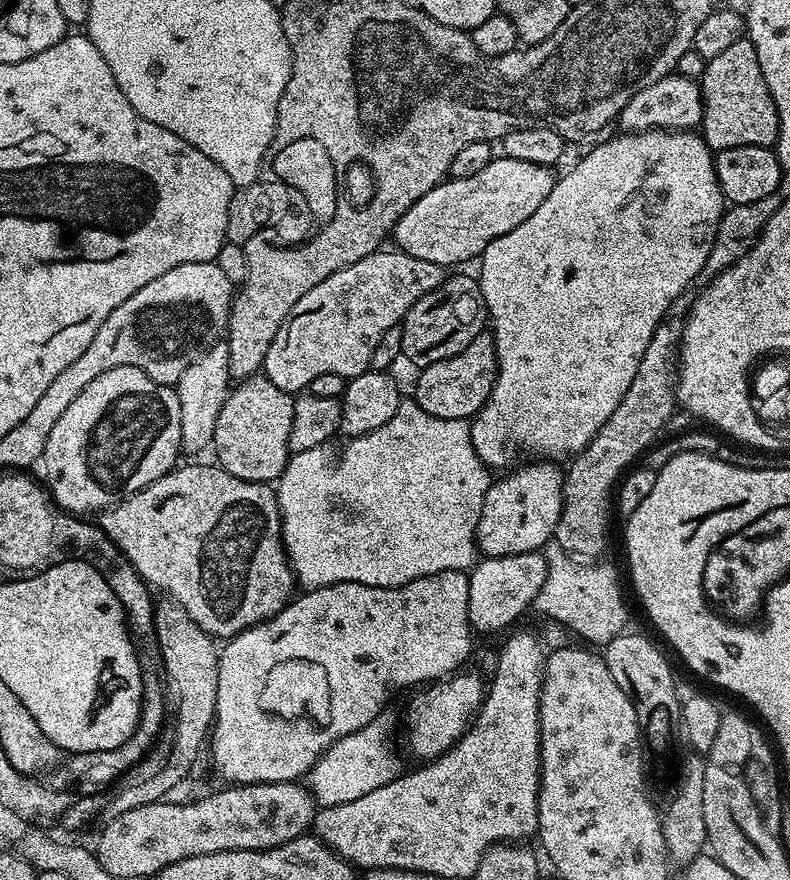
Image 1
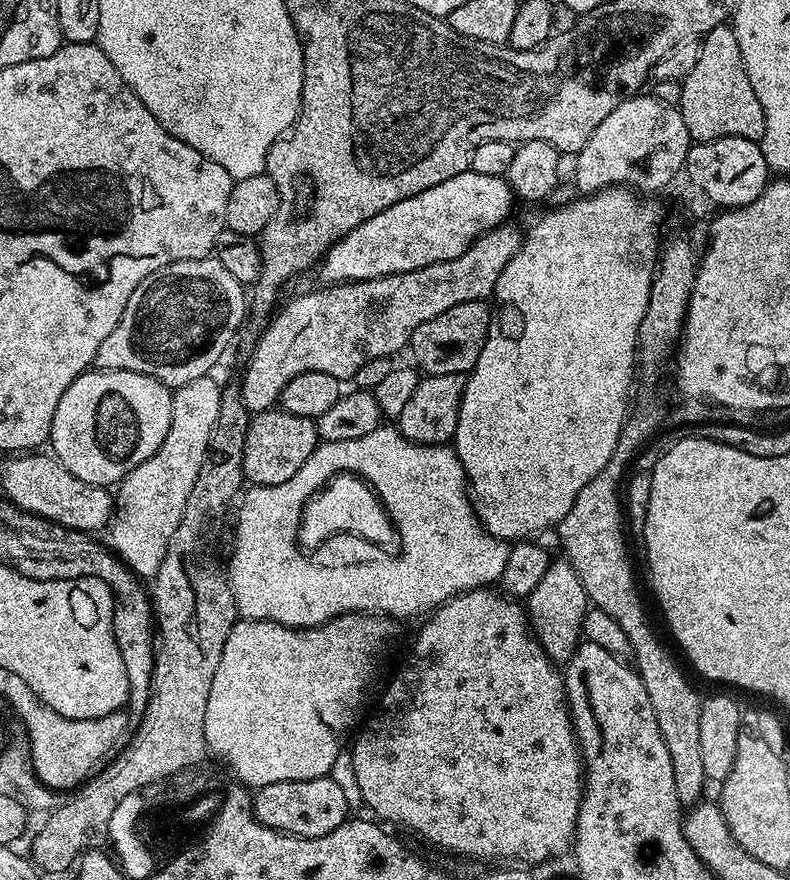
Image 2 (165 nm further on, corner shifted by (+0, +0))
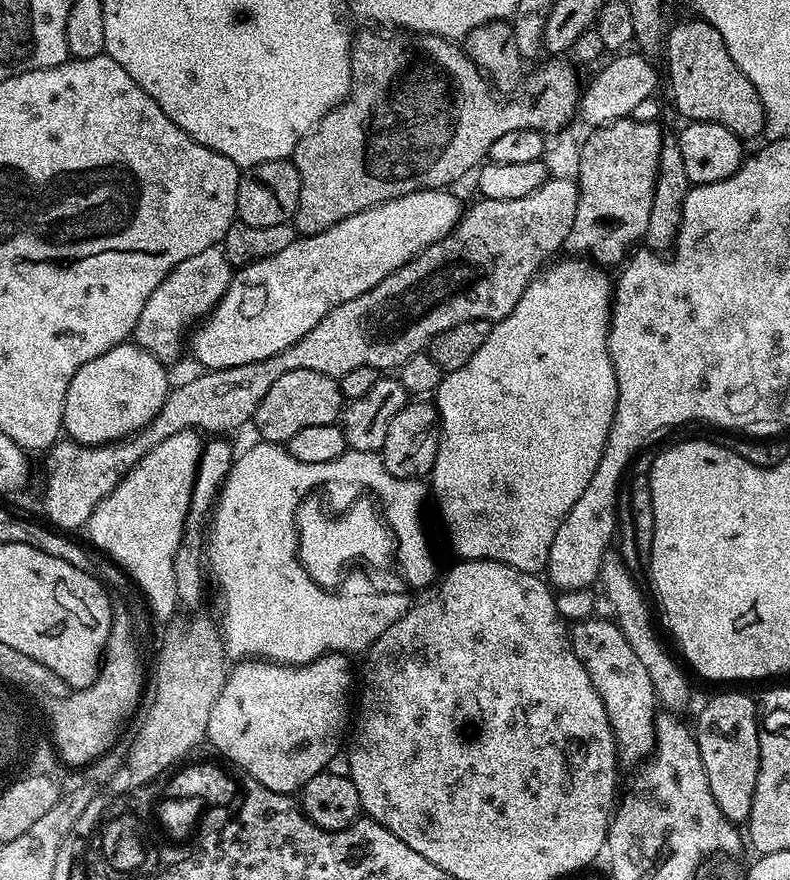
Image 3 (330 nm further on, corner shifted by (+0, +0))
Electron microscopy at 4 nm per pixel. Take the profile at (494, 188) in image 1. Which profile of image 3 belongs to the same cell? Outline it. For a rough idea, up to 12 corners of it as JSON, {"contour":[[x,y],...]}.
{"contour":[[375,204],[243,265],[191,333],[204,370],[277,356],[459,224]]}

